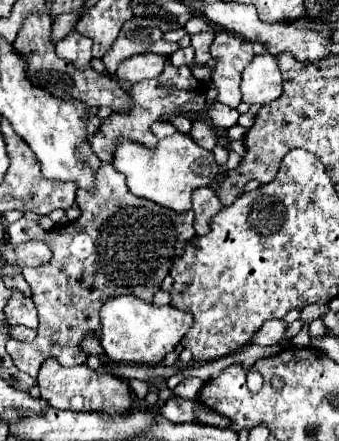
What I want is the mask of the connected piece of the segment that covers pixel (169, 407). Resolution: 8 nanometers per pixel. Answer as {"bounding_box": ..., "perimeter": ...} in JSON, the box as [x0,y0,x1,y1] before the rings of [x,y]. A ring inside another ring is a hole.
{"bounding_box":[158,399,194,423],"perimeter":[[[170,399],[164,405],[158,407],[158,413],[174,423],[182,423],[182,421],[194,421],[194,401],[188,399]]]}

